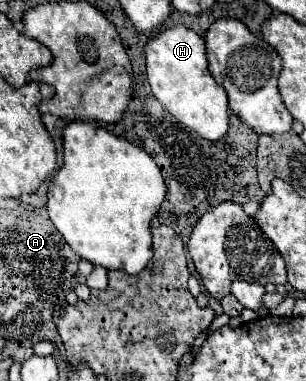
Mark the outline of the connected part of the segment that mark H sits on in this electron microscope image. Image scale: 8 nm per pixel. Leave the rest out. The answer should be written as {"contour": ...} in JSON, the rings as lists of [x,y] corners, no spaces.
{"contour":[[[175,25],[165,31],[159,31],[145,45],[145,63],[153,95],[175,119],[179,119],[179,123],[191,127],[195,133],[209,141],[217,141],[227,133],[227,95],[223,87],[215,83],[207,69],[205,41],[201,35],[197,35],[185,25]]]}

